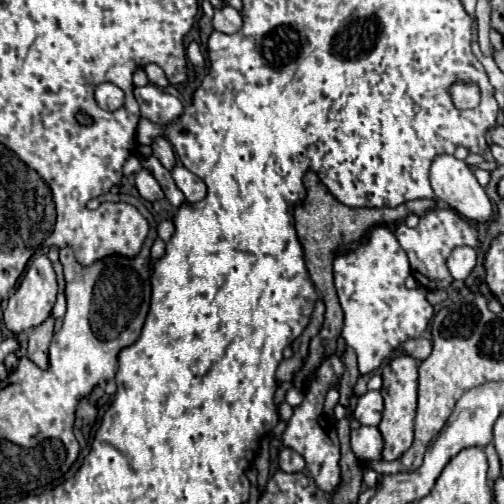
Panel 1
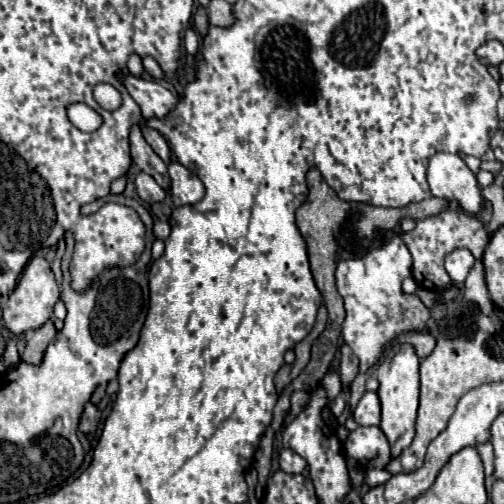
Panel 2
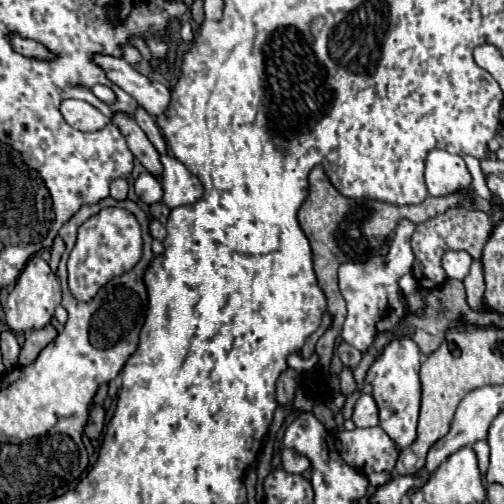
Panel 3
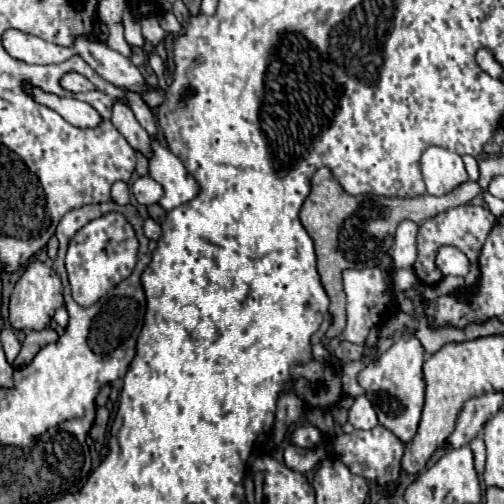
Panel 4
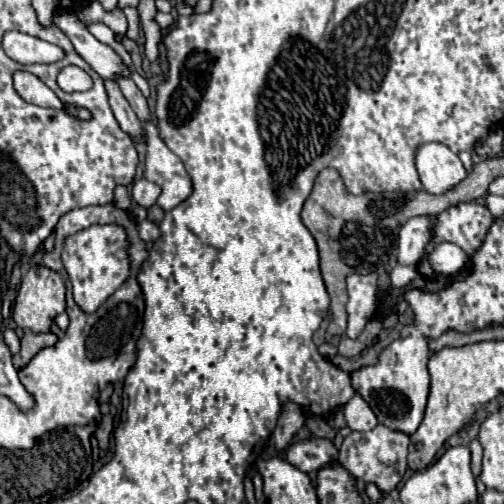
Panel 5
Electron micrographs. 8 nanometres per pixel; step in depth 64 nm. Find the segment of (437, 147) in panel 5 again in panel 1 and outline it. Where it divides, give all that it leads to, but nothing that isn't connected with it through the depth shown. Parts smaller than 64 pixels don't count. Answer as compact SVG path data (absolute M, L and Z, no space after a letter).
M440 154L432 160L430 166L430 184L434 190L434 196L440 198L442 202L446 202L448 206L452 206L460 216L472 220L472 222L484 222L490 218L492 214L492 202L486 196L484 188L478 184L474 172L470 170L470 166L462 160L458 160L456 156L450 154Z

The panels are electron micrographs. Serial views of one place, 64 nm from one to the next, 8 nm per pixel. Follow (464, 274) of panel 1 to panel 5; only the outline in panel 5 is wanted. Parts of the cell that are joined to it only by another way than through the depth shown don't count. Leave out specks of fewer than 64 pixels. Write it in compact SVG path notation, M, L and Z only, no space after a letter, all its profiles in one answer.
M440 242L428 254L428 262L436 274L452 276L468 266L468 254L452 242Z

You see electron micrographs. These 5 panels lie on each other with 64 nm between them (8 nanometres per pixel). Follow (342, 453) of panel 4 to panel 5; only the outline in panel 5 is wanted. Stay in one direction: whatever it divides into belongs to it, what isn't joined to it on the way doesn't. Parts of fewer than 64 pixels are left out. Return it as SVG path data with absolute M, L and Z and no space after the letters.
M378 424L370 432L352 432L344 438L338 462L358 480L362 482L374 482L382 492L396 490L398 482L404 478L408 470L408 446L410 436L392 428L386 428Z

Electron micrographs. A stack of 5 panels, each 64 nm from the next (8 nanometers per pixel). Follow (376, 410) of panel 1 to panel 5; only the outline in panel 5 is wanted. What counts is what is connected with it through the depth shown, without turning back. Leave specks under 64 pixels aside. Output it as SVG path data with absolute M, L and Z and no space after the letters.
M358 394L344 406L344 420L350 430L358 430L358 432L368 432L368 430L376 428L376 424L378 424L374 412L364 402L364 398Z

